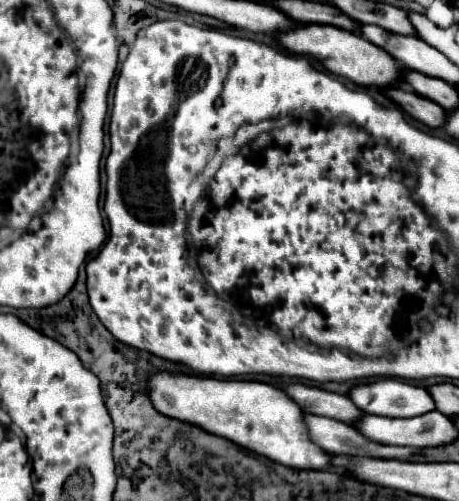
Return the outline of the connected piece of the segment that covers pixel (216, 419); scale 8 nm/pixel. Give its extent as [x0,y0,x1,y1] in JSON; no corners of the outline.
[151,373,341,473]

